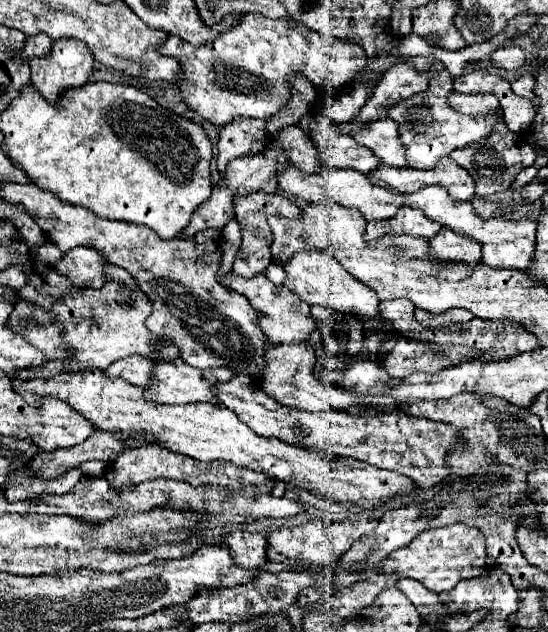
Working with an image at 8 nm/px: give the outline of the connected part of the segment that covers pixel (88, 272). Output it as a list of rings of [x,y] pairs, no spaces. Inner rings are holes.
[[[74,247],[62,255],[58,263],[52,265],[54,271],[68,277],[68,281],[76,287],[102,287],[106,283],[104,267],[100,263],[100,255],[88,247]]]

